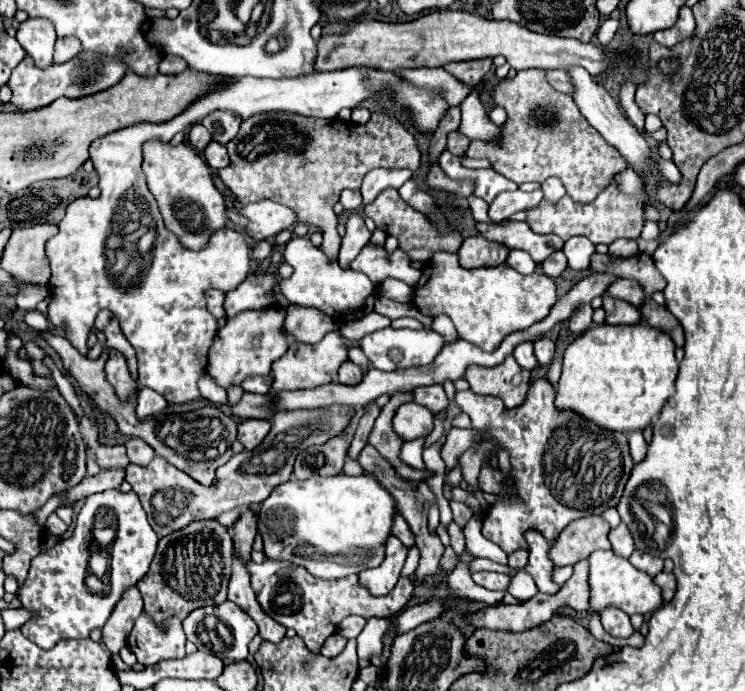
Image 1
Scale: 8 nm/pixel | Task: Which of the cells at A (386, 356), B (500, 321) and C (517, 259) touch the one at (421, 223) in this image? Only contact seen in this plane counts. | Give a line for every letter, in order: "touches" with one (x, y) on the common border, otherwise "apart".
A: apart
B: touches (440, 251)
C: apart

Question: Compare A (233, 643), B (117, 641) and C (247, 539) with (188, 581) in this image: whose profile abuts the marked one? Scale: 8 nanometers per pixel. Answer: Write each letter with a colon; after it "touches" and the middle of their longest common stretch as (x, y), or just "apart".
A: touches (203, 606)
B: touches (141, 597)
C: touches (232, 543)

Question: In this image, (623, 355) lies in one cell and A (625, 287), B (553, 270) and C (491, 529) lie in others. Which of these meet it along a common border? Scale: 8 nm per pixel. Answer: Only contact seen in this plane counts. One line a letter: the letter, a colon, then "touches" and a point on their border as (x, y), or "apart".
A: touches (621, 299)
B: apart
C: touches (555, 404)

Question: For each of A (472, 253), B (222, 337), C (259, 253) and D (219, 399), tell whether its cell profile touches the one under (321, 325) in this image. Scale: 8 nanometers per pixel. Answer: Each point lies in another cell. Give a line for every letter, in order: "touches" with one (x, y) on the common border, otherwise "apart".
A: apart
B: touches (284, 318)
C: apart
D: apart

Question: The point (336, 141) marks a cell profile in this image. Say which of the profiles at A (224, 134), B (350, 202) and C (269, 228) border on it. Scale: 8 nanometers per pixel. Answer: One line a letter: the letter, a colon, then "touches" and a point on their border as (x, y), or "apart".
A: touches (235, 136)
B: touches (347, 189)
C: touches (273, 201)

